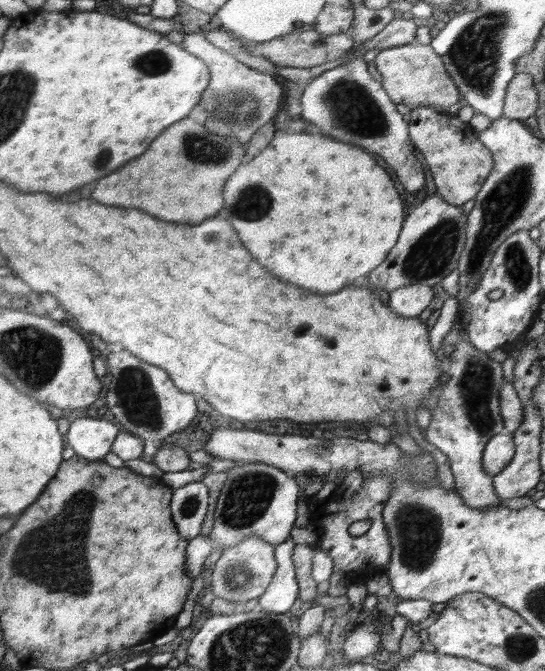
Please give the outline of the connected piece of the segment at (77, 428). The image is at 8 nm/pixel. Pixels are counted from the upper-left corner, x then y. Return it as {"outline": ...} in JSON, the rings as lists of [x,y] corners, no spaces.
{"outline":[[[86,416],[75,419],[64,437],[68,447],[77,455],[98,461],[111,451],[112,443],[121,430],[114,421]]]}

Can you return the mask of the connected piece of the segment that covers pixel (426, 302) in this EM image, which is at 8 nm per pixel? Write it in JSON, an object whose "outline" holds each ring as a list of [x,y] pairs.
{"outline":[[[411,285],[389,294],[390,309],[402,319],[418,318],[424,310],[432,308],[439,292],[430,286]]]}

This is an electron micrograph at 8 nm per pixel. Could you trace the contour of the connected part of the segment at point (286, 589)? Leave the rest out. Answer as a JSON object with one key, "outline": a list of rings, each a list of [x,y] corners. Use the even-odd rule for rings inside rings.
{"outline":[[[291,537],[274,549],[278,563],[271,583],[262,596],[258,597],[258,609],[274,614],[288,612],[299,594],[298,582],[295,578],[294,564],[292,564],[292,549],[294,542]]]}

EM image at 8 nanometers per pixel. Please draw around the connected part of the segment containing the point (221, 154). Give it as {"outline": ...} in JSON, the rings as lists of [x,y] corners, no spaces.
{"outline":[[[180,120],[166,128],[148,150],[130,160],[126,168],[104,176],[98,180],[98,186],[92,192],[92,198],[122,208],[140,208],[160,220],[168,222],[188,222],[200,224],[200,220],[212,218],[224,206],[224,184],[242,164],[246,144],[236,144],[234,134],[220,134],[206,129],[194,120]]]}

